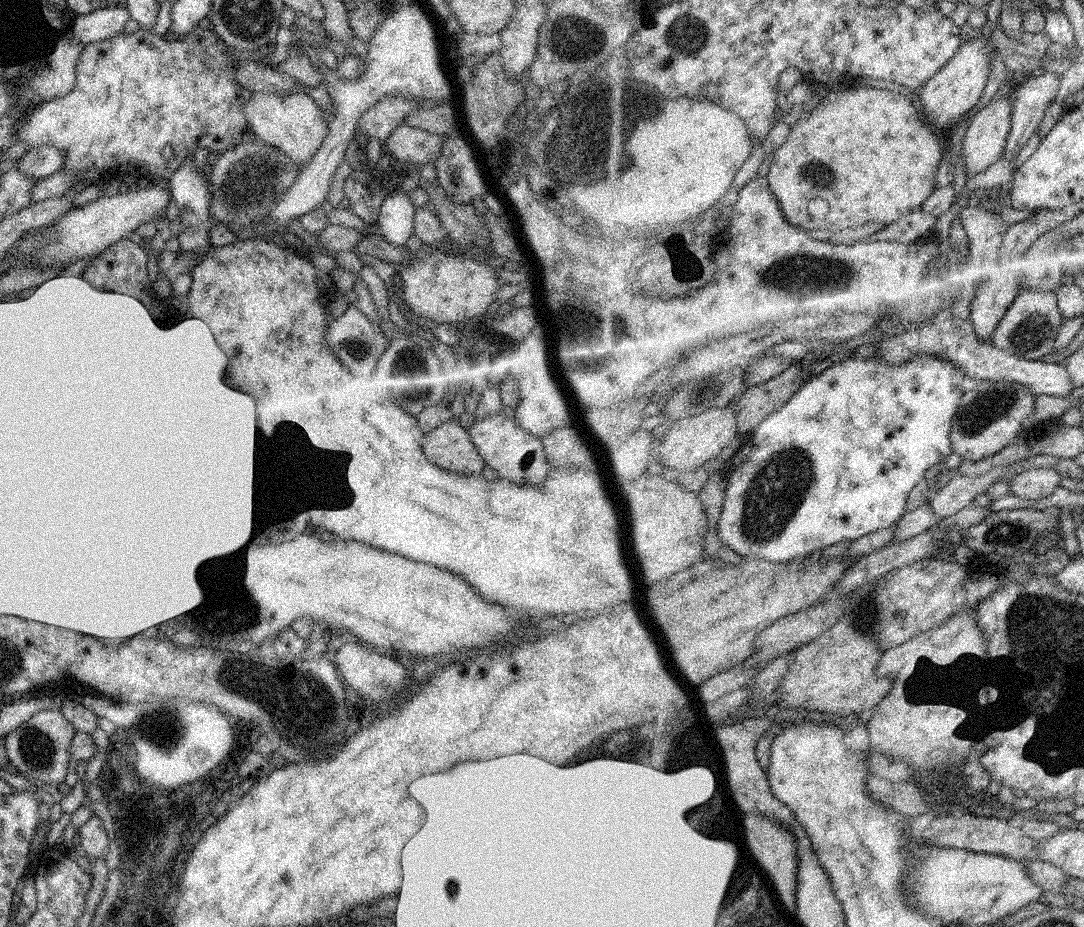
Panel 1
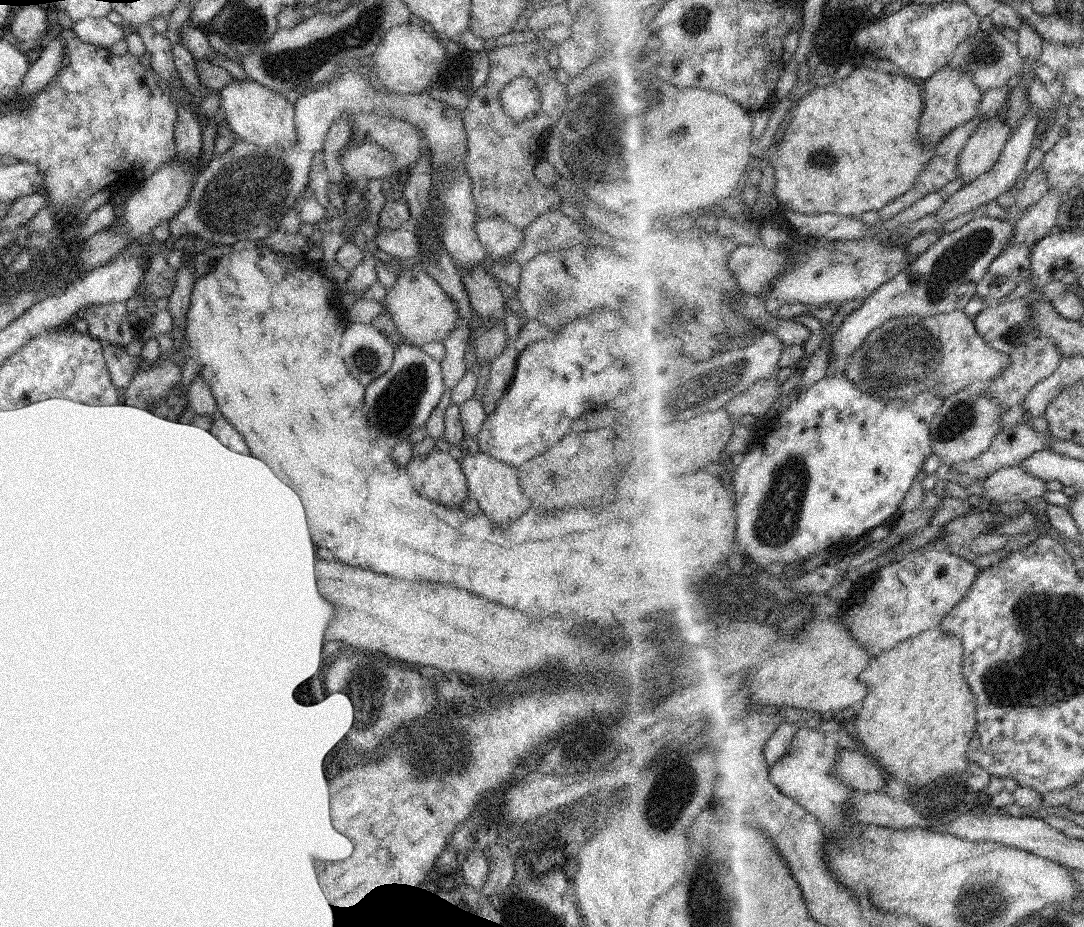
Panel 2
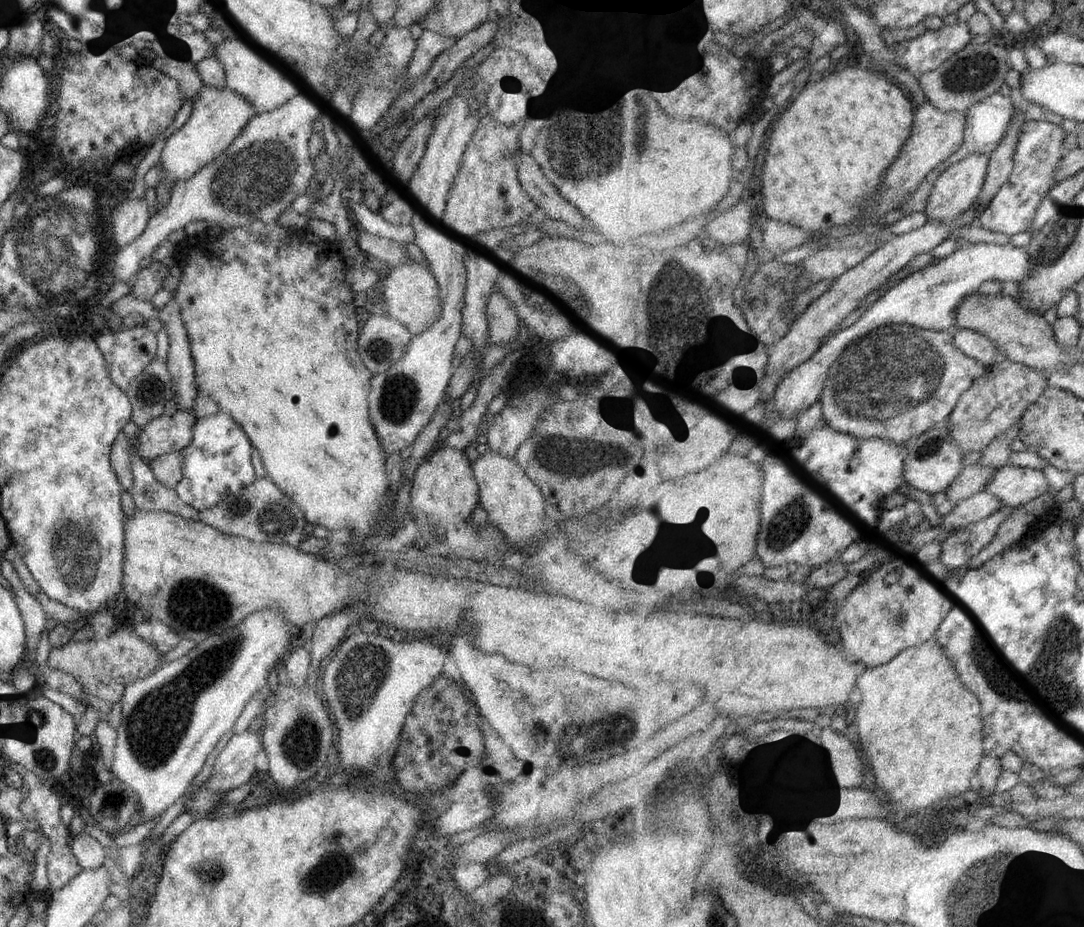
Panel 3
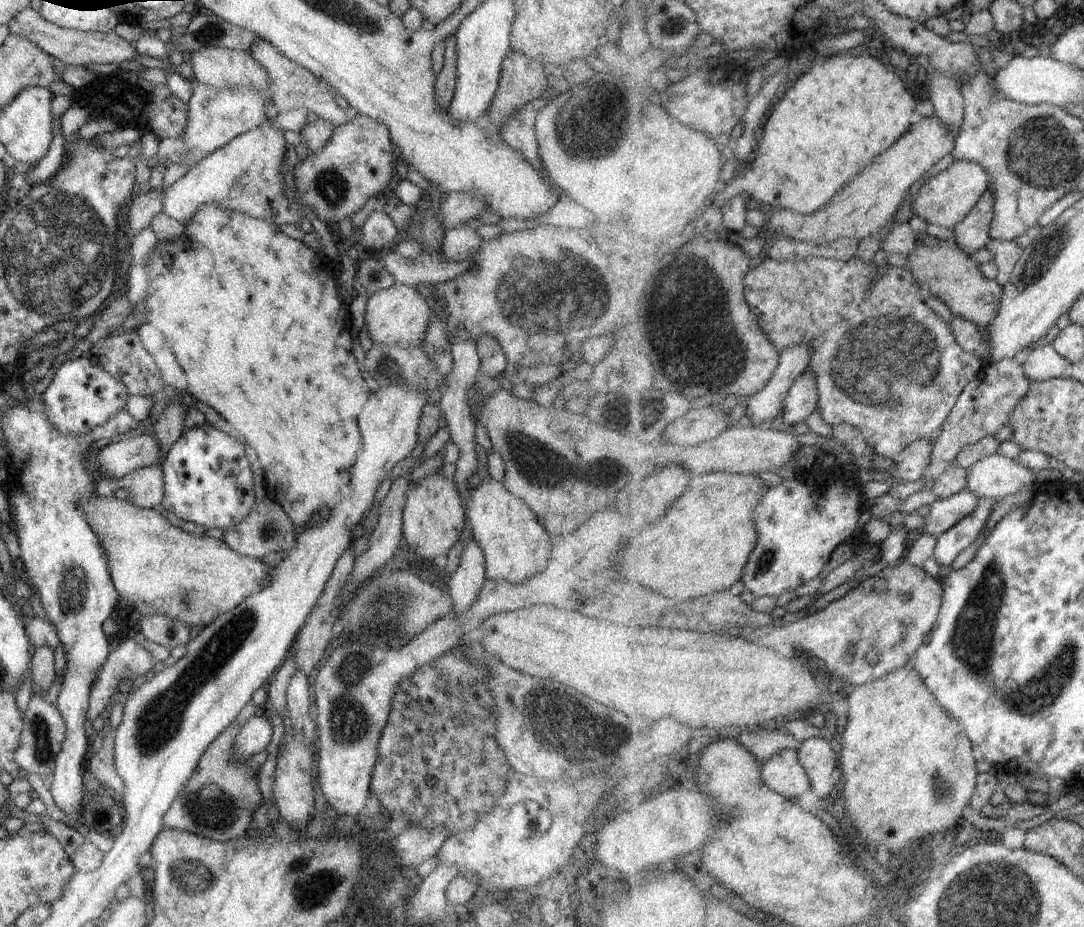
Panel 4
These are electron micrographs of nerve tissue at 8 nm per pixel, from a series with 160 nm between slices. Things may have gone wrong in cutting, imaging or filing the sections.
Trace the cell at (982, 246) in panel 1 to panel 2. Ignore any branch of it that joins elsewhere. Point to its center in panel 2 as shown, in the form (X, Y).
(1037, 186)

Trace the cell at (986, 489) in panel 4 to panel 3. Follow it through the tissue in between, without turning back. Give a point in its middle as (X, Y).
(1016, 486)

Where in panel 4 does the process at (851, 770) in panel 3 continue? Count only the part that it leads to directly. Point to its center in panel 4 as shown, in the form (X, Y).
(820, 757)

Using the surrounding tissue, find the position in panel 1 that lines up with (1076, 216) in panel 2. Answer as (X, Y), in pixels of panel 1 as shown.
(1066, 226)

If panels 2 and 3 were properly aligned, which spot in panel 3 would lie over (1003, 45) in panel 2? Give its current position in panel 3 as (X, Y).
(1000, 57)

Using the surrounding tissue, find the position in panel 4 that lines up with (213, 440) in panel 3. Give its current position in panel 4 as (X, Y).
(208, 446)

